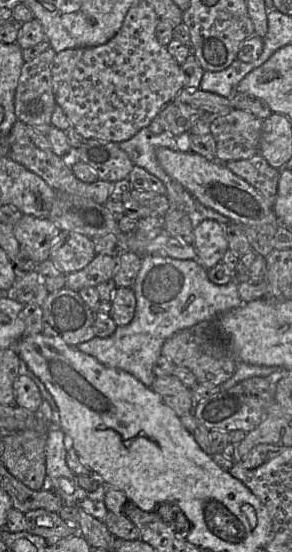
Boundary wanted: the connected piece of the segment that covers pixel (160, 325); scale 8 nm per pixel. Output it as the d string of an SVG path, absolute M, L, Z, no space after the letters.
M157 255L144 256L142 257L138 277L132 287L137 301L132 321L127 325L117 326L115 332L109 337L95 336L89 341L78 344L76 348L85 354L93 356L107 367L121 369L130 373L145 386L151 387L155 379L153 366L162 355L161 349L165 341L174 333L197 323L217 322L221 315L240 307L243 301L238 294L238 284L233 279L226 285L217 285L211 282L208 278L207 269L194 259L180 260Z

